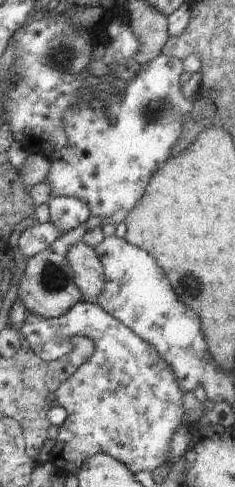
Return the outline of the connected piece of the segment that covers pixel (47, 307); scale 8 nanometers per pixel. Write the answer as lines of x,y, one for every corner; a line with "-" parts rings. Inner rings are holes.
93,216
90,221
85,221
73,230
62,234
44,251
26,260
24,276
17,287
17,297
29,312
38,314
43,318
55,318
64,315
76,303
83,301
82,292
76,287
72,268
66,259
67,251
73,244
82,240
87,231
102,227
102,223
101,220

